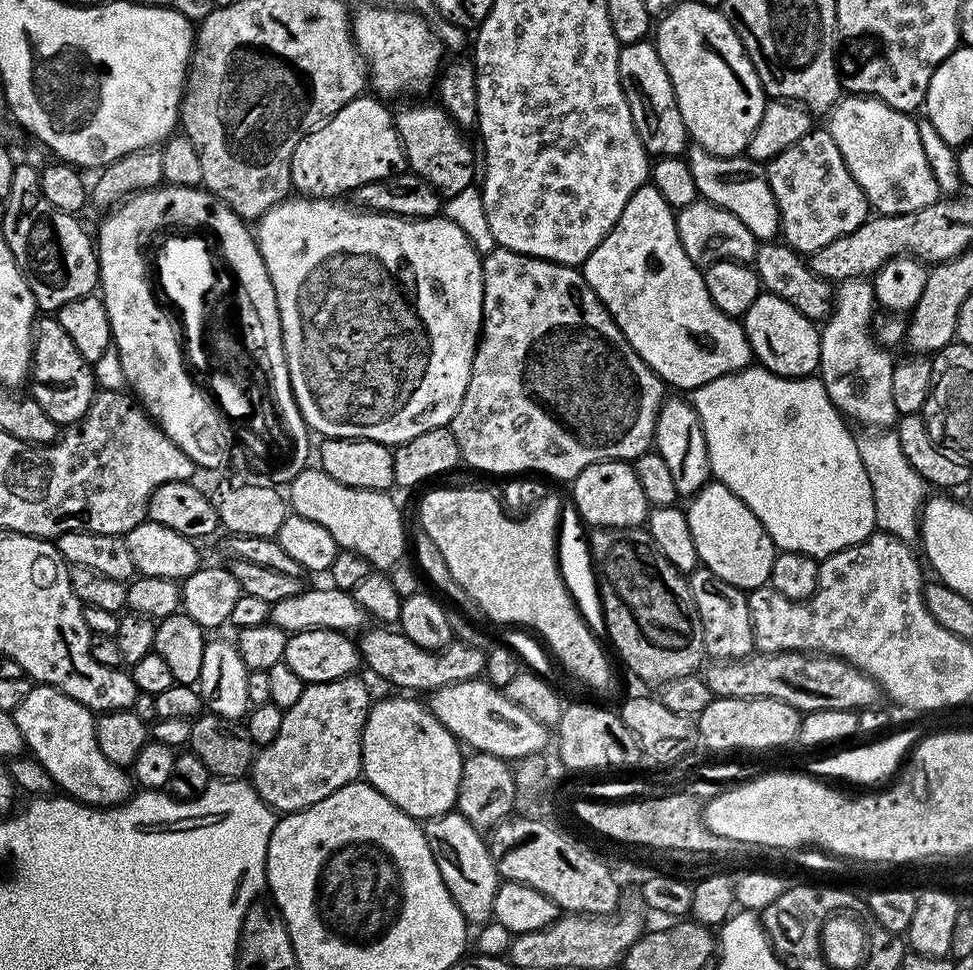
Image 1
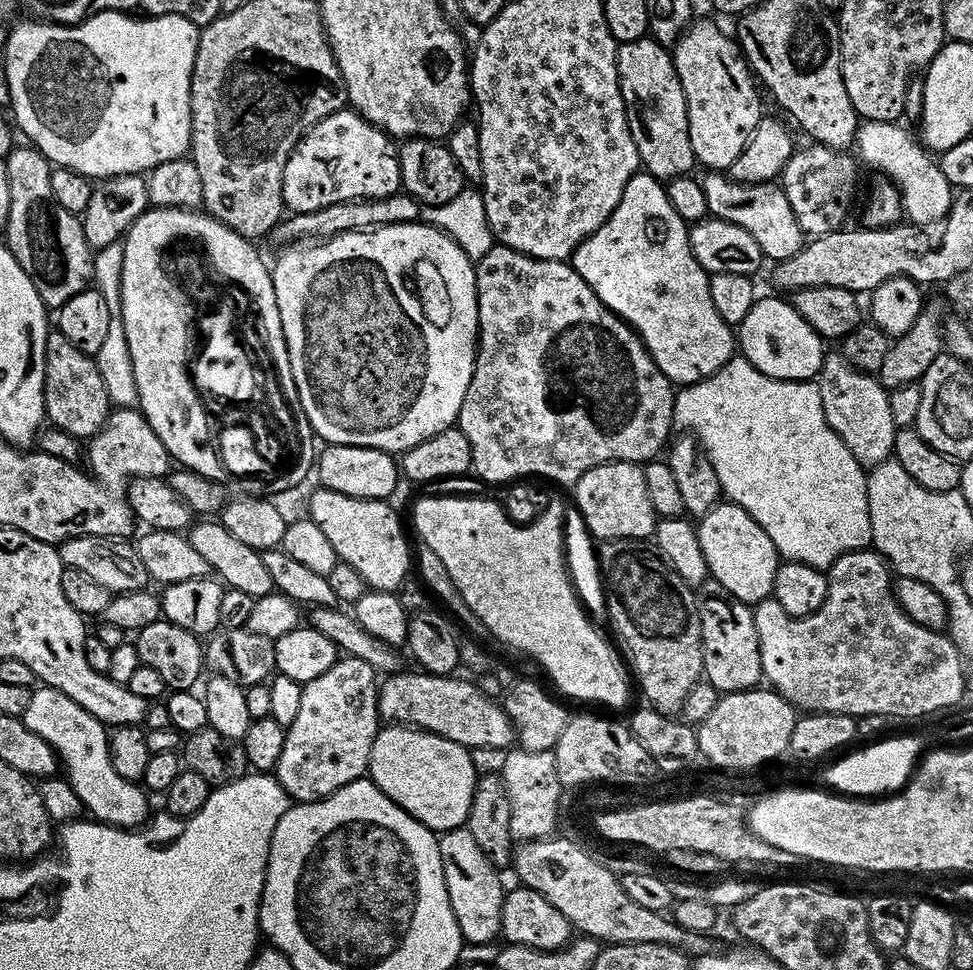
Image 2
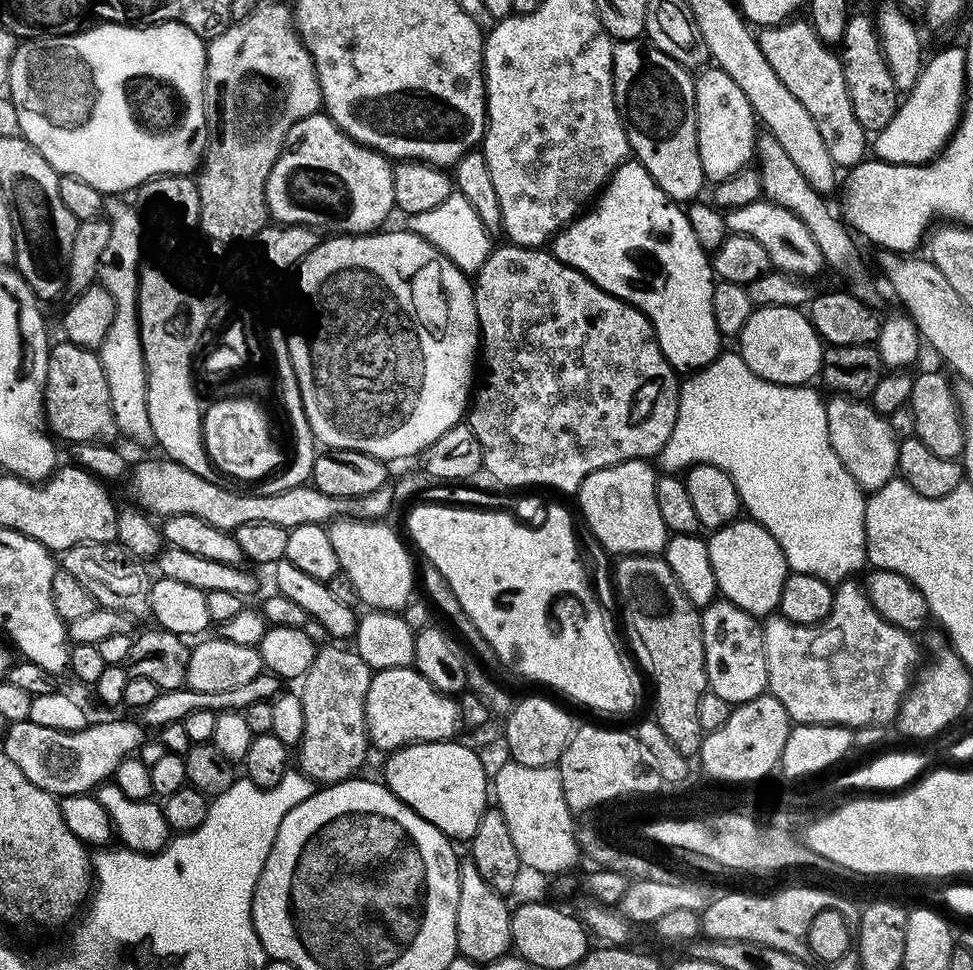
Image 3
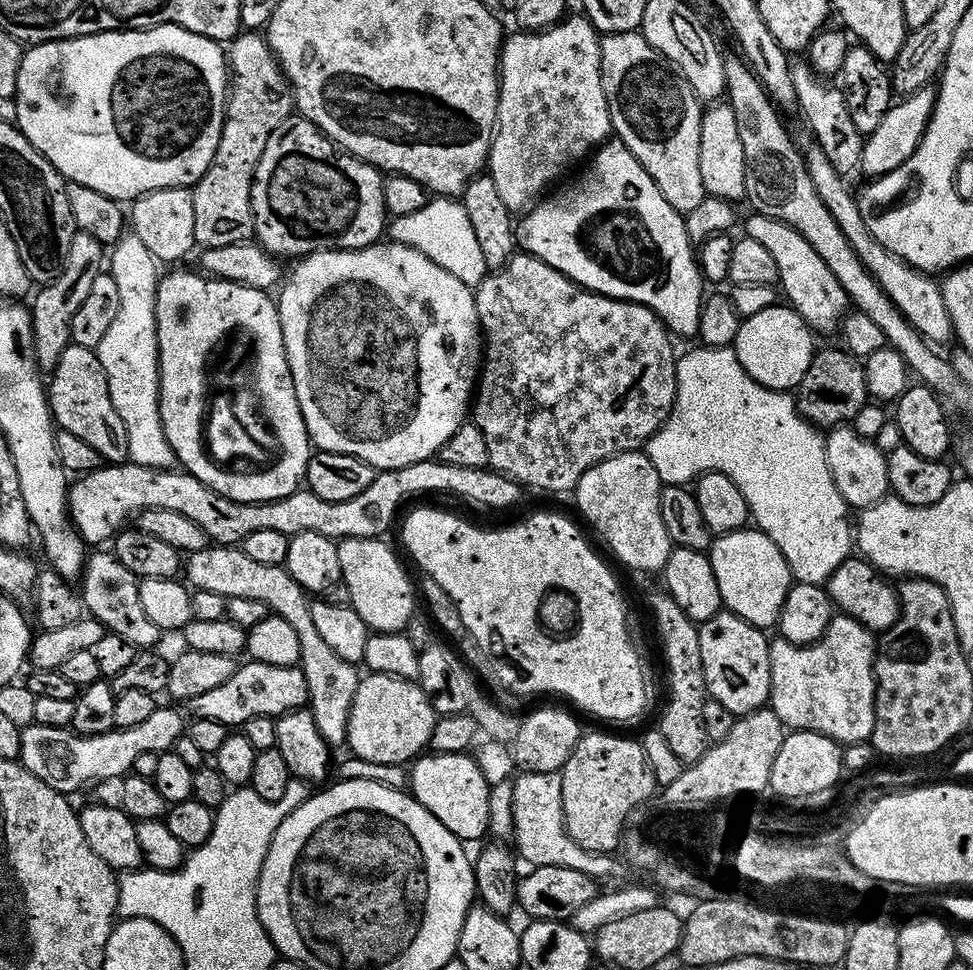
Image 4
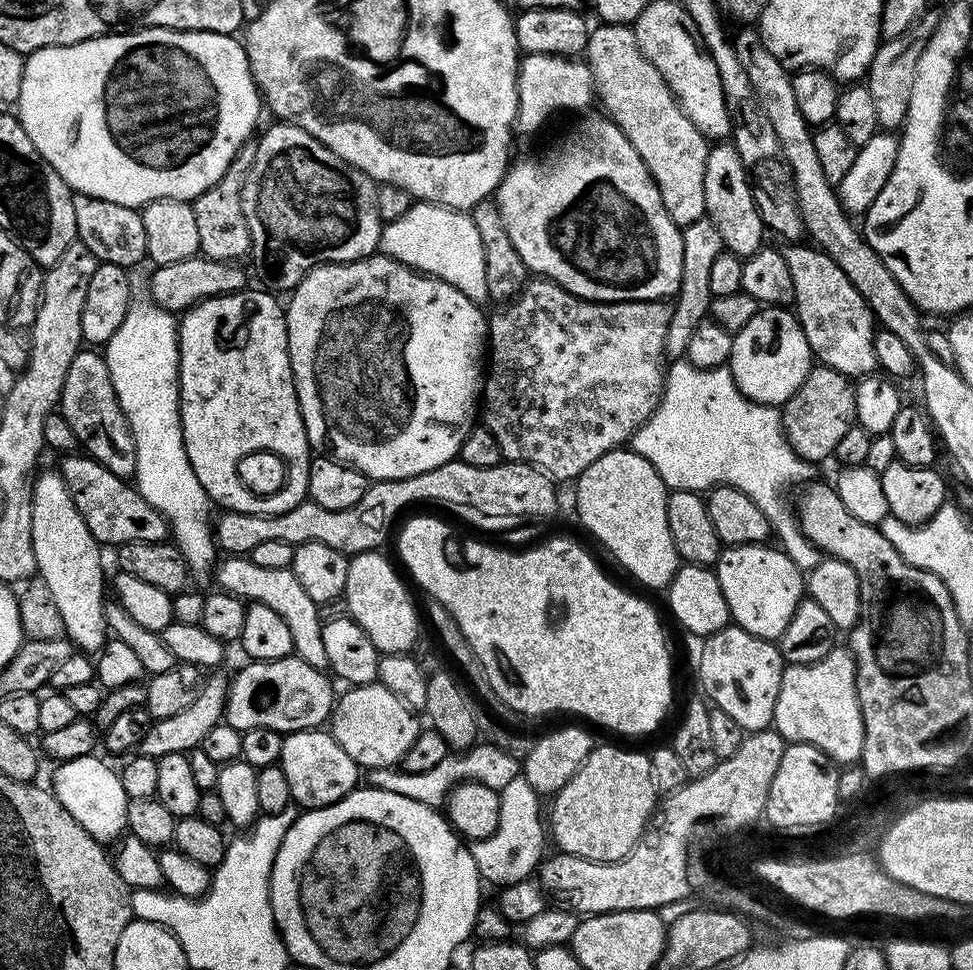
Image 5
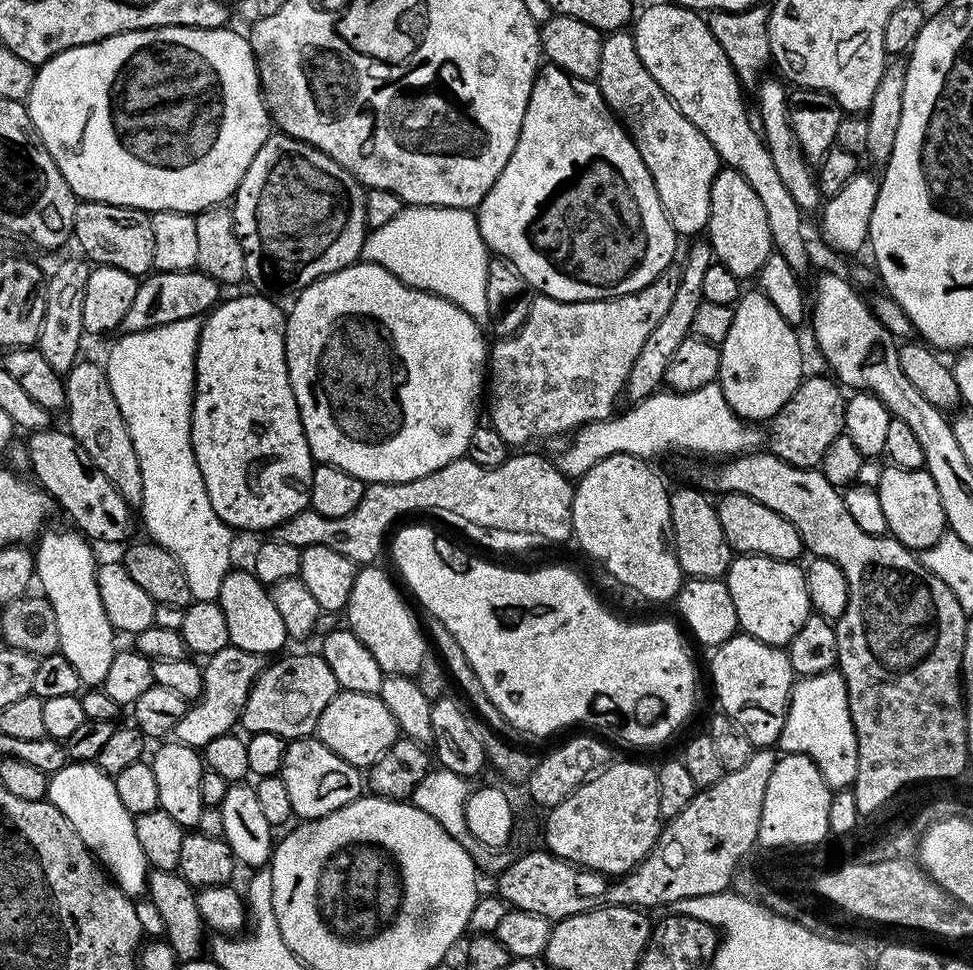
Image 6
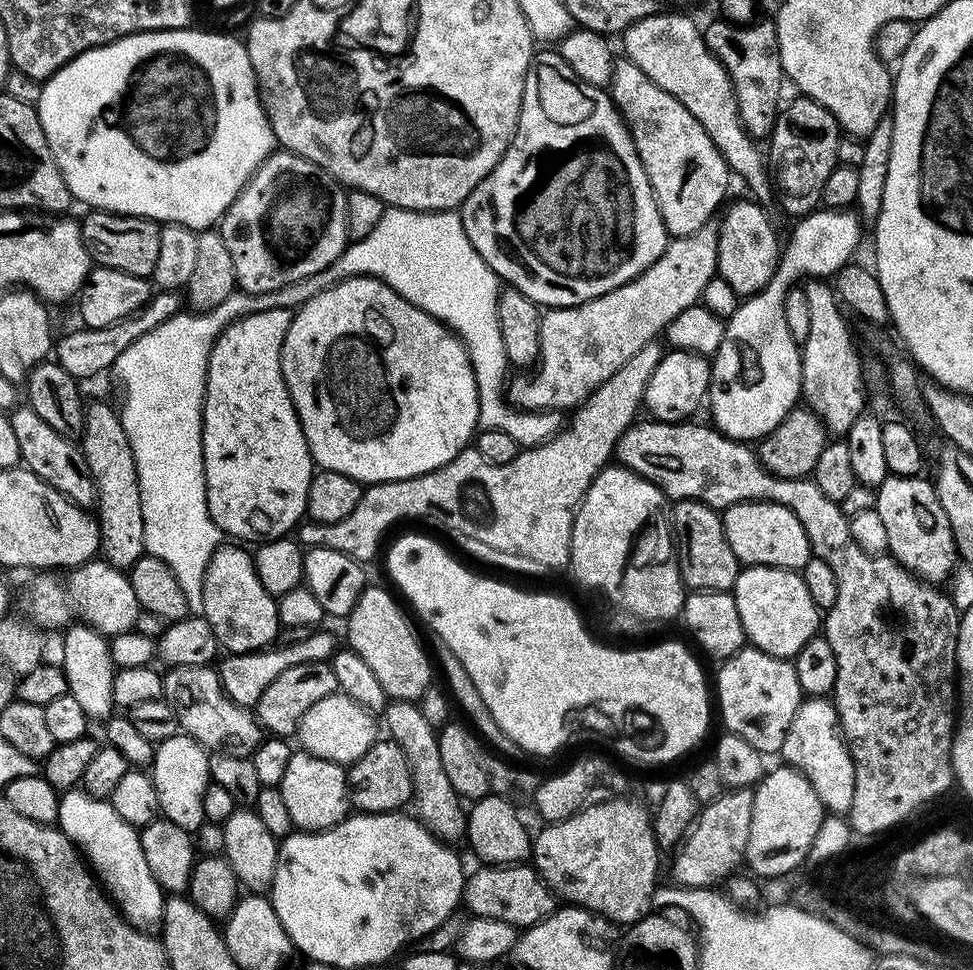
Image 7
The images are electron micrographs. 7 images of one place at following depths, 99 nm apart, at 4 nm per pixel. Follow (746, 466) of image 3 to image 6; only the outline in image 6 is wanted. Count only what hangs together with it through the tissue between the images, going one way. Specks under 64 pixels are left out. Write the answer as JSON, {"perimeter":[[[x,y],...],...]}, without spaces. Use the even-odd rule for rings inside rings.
{"perimeter":[[[716,382],[689,392],[657,390],[628,407],[632,408],[626,409],[621,416],[616,414],[606,420],[595,420],[576,429],[576,460],[566,467],[569,477],[583,476],[599,460],[614,454],[653,458],[667,452],[697,452],[700,458],[727,458],[759,449],[762,444],[761,429],[759,432],[756,429],[759,427],[749,426],[741,420]]]}

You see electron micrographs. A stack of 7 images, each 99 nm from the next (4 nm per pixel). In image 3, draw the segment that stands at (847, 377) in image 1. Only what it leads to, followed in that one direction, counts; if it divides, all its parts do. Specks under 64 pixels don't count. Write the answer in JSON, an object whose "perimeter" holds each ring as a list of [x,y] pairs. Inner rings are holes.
{"perimeter":[[[839,394],[833,395],[831,399],[826,404],[830,446],[834,446],[834,454],[838,454],[842,466],[846,466],[850,478],[854,478],[857,486],[868,494],[877,492],[897,475],[897,438],[890,430],[887,419],[877,413],[871,403]]]}

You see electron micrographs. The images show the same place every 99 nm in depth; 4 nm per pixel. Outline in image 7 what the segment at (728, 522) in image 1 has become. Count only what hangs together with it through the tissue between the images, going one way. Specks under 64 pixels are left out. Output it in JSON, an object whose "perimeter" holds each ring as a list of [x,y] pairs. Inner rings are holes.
{"perimeter":[[[741,567],[734,595],[747,643],[771,656],[795,658],[821,627],[821,609],[817,608],[814,598],[810,598],[810,590],[806,590],[806,582],[799,571],[790,568]]]}

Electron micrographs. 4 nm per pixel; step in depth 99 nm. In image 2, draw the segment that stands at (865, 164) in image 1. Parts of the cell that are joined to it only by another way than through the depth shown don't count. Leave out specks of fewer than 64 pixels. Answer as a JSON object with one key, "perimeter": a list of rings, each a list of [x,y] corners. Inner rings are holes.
{"perimeter":[[[863,121],[856,129],[854,145],[870,166],[880,170],[900,192],[901,209],[909,223],[921,228],[941,223],[952,205],[954,189],[942,174],[939,163],[925,150],[924,146],[896,122],[880,123]]]}

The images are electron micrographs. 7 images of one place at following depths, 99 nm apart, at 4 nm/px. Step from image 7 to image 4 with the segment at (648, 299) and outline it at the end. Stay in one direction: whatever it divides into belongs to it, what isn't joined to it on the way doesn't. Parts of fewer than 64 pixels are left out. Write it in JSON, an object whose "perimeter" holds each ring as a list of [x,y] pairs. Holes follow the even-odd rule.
{"perimeter":[[[514,254],[502,268],[489,271],[484,281],[475,285],[476,313],[482,329],[482,367],[478,373],[478,387],[474,392],[474,403],[470,408],[470,420],[482,430],[486,438],[486,450],[490,450],[489,465],[495,471],[504,473],[521,486],[529,484],[544,492],[568,492],[575,489],[590,466],[623,452],[635,452],[647,445],[649,438],[666,422],[676,397],[676,361],[678,352],[672,349],[670,333],[655,312],[647,304],[633,304],[626,300],[615,300],[590,292],[575,284],[566,274],[546,266],[536,256]]]}

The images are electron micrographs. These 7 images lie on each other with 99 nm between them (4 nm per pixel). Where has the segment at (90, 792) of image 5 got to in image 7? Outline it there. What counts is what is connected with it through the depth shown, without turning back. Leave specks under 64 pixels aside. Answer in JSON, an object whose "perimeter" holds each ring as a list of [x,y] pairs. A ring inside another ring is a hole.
{"perimeter":[[[68,790],[60,796],[58,827],[80,849],[99,883],[120,910],[120,915],[137,930],[152,930],[164,919],[164,889],[154,882],[142,855],[140,833],[113,810],[108,800],[99,800],[83,790]]]}

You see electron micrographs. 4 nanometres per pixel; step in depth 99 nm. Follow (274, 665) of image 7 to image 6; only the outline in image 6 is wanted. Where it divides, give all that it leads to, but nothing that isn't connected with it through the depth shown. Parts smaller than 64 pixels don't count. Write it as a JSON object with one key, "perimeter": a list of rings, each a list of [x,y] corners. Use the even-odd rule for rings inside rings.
{"perimeter":[[[231,646],[207,657],[202,664],[204,688],[200,691],[199,700],[189,706],[186,714],[178,722],[174,733],[175,743],[203,750],[206,742],[214,742],[214,738],[232,732],[240,724],[240,715],[246,706],[246,698],[265,667],[265,657],[250,654],[250,650],[238,650]]]}

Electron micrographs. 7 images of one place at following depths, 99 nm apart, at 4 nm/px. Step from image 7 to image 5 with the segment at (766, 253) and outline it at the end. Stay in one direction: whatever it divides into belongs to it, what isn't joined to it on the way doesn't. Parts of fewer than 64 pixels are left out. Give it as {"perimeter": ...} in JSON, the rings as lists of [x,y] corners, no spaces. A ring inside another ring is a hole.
{"perimeter":[[[728,142],[709,147],[706,158],[706,216],[718,226],[727,251],[741,258],[754,254],[765,243],[766,229],[754,202],[752,185],[738,150]]]}

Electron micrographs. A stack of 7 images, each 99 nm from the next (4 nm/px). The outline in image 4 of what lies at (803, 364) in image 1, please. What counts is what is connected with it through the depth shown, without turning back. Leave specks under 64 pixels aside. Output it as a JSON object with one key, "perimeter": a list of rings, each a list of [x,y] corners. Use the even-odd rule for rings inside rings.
{"perimeter":[[[778,302],[761,310],[759,314],[741,319],[734,347],[742,370],[746,370],[746,374],[750,374],[754,382],[767,388],[792,390],[799,385],[812,361],[812,339],[814,333],[804,323],[804,319],[791,306]]]}

